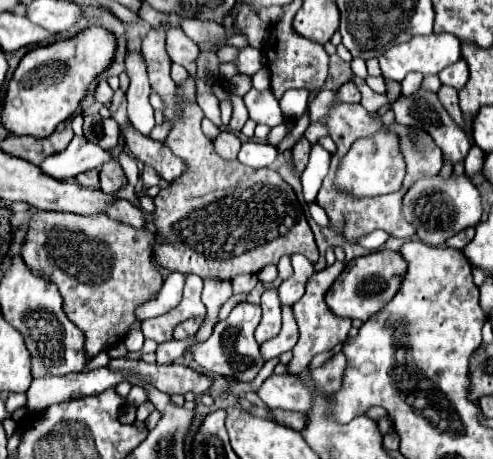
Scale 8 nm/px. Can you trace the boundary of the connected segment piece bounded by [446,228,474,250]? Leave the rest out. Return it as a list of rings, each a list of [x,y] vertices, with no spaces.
[[[466,228],[466,230],[458,232],[456,236],[452,236],[452,238],[446,242],[446,246],[456,248],[456,250],[462,250],[462,248],[472,240],[472,238],[474,238],[474,228]]]

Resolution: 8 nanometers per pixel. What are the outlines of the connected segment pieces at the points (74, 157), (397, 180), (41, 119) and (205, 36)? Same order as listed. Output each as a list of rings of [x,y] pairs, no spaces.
[[[74,136],[72,144],[64,152],[46,158],[40,164],[40,170],[56,180],[68,180],[68,178],[76,178],[86,170],[94,170],[94,168],[98,170],[102,164],[110,160],[112,154],[108,150],[100,148],[98,144],[86,142],[84,136]]]
[[[376,132],[374,136],[360,138],[352,144],[350,152],[344,156],[338,174],[336,174],[336,184],[344,188],[352,196],[380,196],[380,194],[390,194],[400,190],[402,178],[404,178],[404,158],[398,146],[398,136],[392,132]]]
[[[88,28],[78,36],[30,50],[14,70],[2,98],[2,126],[14,136],[50,136],[60,122],[70,118],[96,76],[106,70],[116,52],[116,38],[104,28]]]
[[[196,18],[180,20],[180,26],[186,32],[186,36],[192,38],[196,44],[208,42],[212,38],[220,40],[220,34],[224,34],[216,22],[202,22],[202,20],[196,20]]]

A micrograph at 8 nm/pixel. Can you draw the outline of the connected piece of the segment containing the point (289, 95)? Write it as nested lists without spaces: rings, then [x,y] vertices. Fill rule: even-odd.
[[[288,90],[282,98],[280,98],[280,108],[282,112],[286,112],[286,116],[290,118],[300,118],[302,112],[308,108],[308,90]]]

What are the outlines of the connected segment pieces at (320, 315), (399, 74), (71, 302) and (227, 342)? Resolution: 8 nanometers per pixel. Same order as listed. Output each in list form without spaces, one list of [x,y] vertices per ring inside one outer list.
[[[334,262],[332,266],[324,268],[322,272],[316,272],[316,274],[310,278],[308,286],[306,286],[306,294],[292,306],[292,308],[294,308],[296,322],[298,322],[298,326],[300,326],[300,340],[298,340],[298,344],[294,346],[294,350],[292,350],[292,352],[294,352],[294,358],[292,358],[292,362],[288,364],[288,368],[290,368],[292,374],[306,370],[316,354],[326,352],[326,350],[332,350],[336,344],[342,342],[342,336],[348,336],[350,320],[348,320],[348,318],[338,318],[338,316],[334,316],[334,314],[328,310],[326,302],[324,302],[324,294],[328,292],[330,284],[334,284],[334,280],[338,278],[338,274],[340,274],[342,270],[344,270],[344,264],[342,264],[342,262]]]
[[[428,34],[428,36],[414,36],[412,40],[404,42],[404,44],[396,44],[394,48],[386,50],[380,56],[380,68],[382,68],[382,76],[402,82],[404,76],[408,72],[422,72],[424,76],[428,74],[436,74],[442,68],[446,68],[448,64],[454,64],[454,60],[460,60],[460,40],[456,36],[450,34]]]
[[[34,212],[28,222],[22,258],[26,266],[54,282],[64,300],[64,312],[86,336],[86,356],[94,358],[108,346],[118,344],[136,322],[136,308],[160,290],[164,278],[152,262],[154,243],[166,239],[102,216],[74,216],[62,212]]]
[[[248,302],[238,304],[226,320],[220,320],[214,326],[212,336],[204,344],[200,344],[196,350],[192,350],[194,360],[210,374],[234,378],[238,382],[254,380],[254,376],[260,372],[260,368],[266,362],[260,354],[260,344],[254,340],[254,330],[258,322],[260,322],[260,306],[248,304]]]

